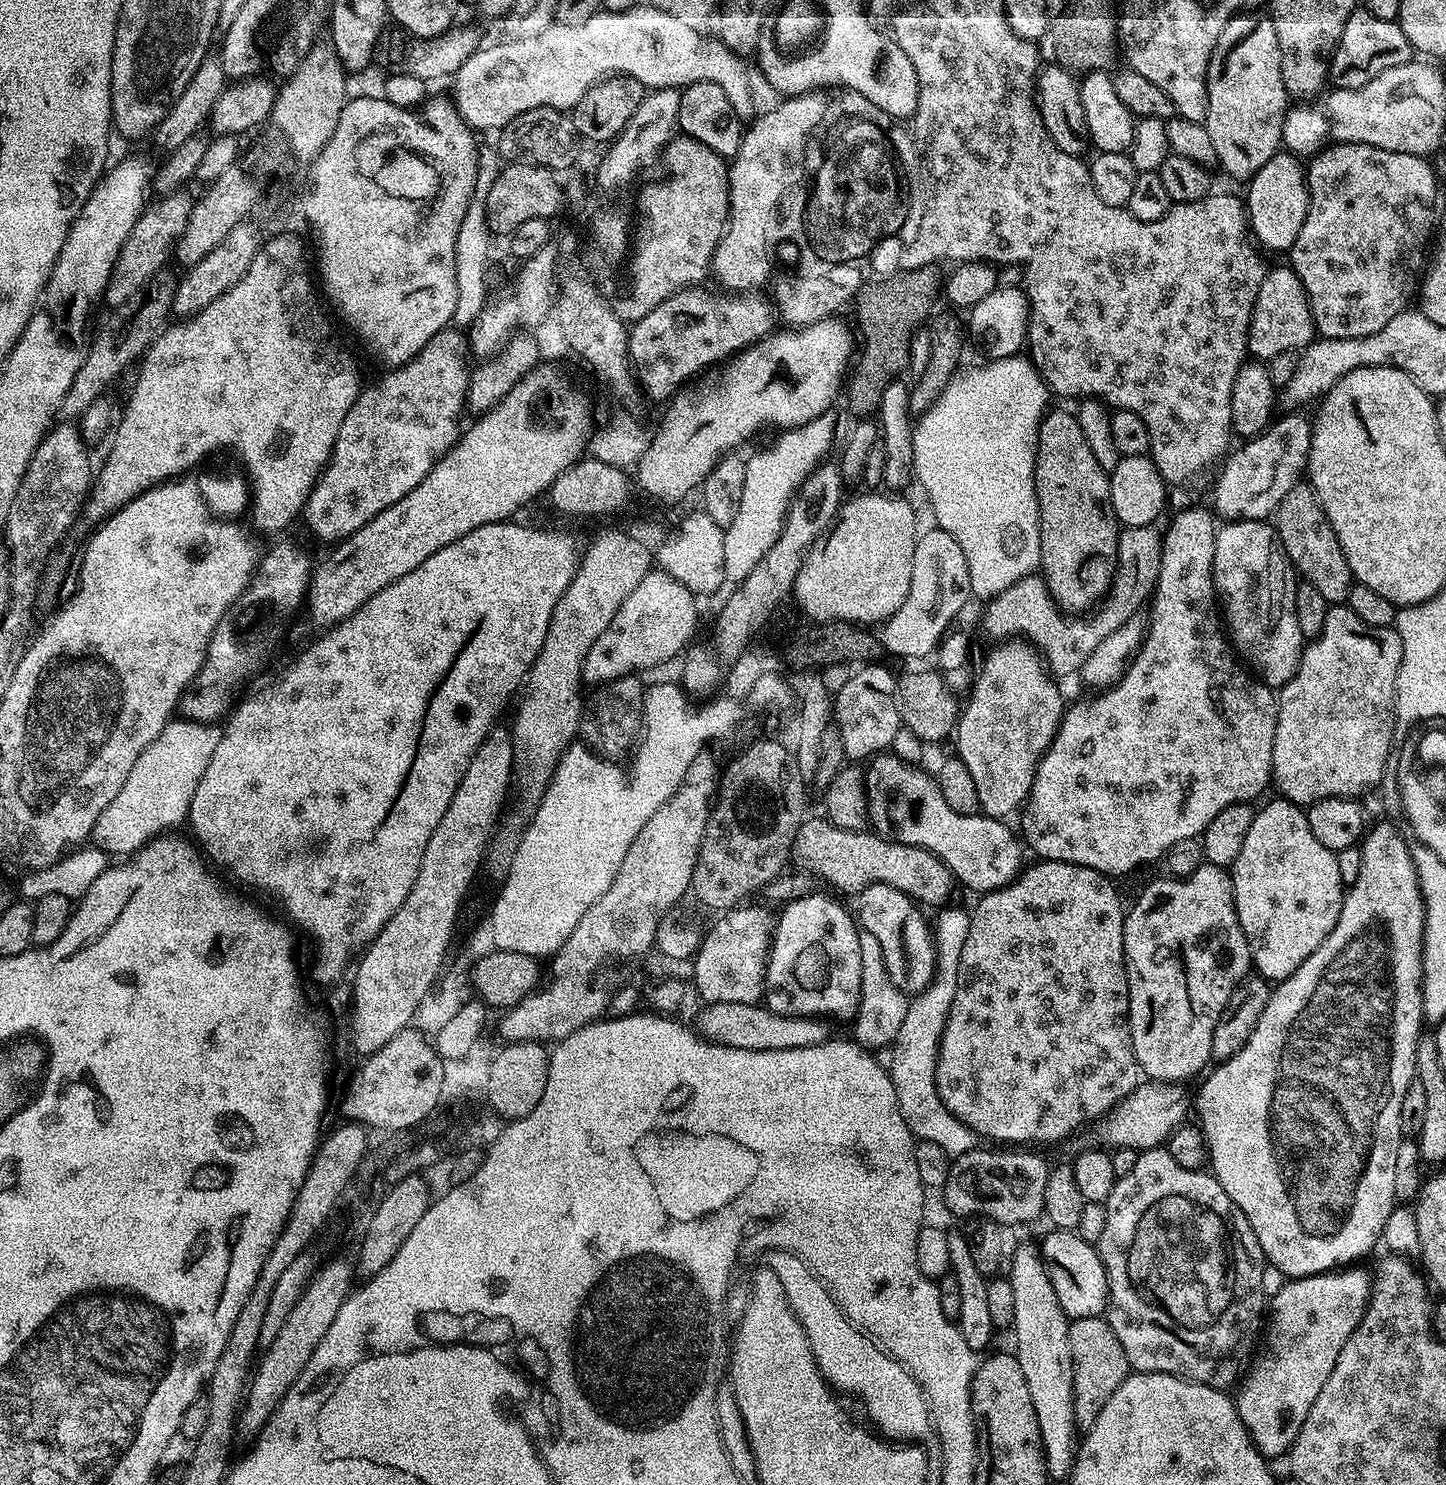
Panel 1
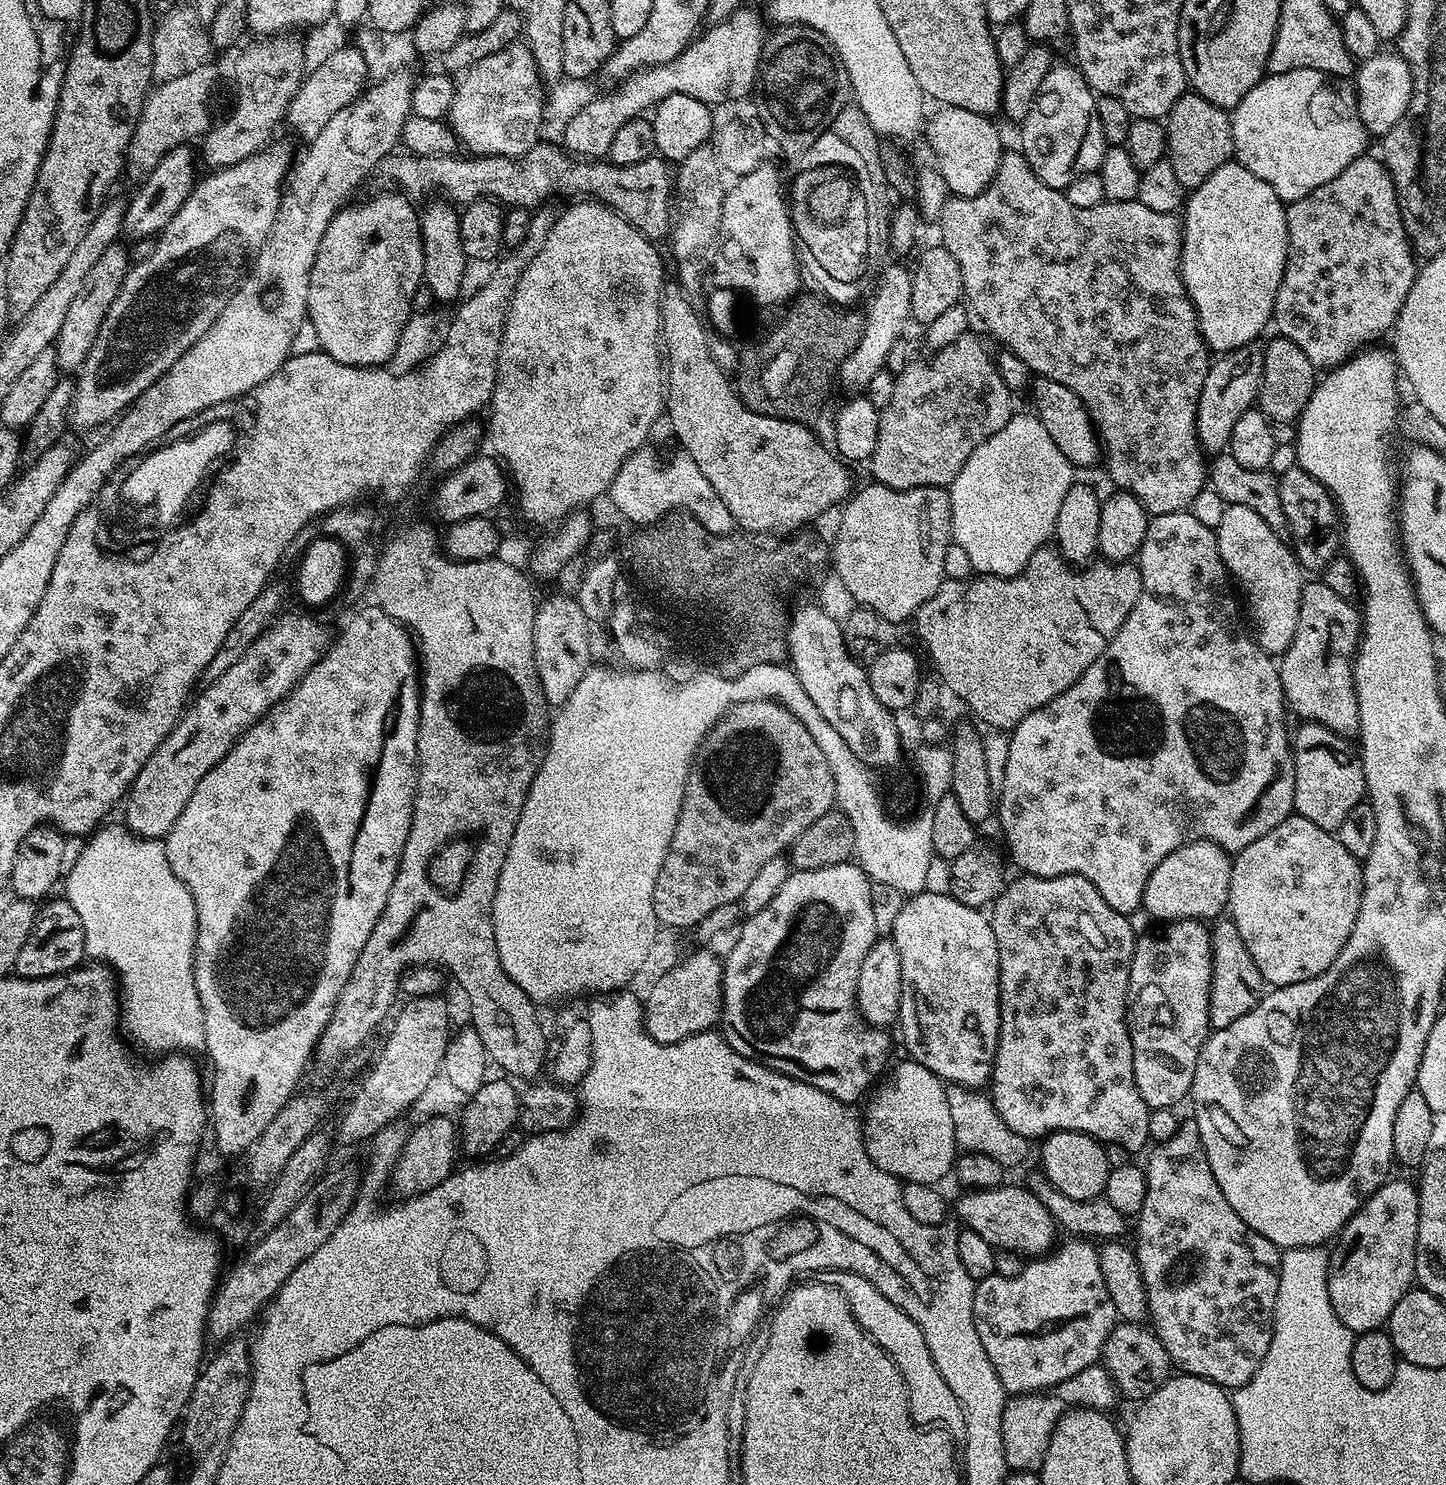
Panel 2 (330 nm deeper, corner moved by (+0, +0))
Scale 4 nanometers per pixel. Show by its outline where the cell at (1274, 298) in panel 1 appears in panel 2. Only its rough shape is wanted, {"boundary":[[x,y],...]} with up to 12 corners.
{"boundary":[[1263,347],[1209,363],[1196,411],[1205,453],[1223,453],[1257,403]]}

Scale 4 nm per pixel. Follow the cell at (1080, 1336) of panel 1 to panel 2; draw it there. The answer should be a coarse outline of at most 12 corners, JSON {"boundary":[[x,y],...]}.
{"boundary":[[1116,1323],[1102,1367],[1143,1402],[1174,1368],[1151,1327]]}

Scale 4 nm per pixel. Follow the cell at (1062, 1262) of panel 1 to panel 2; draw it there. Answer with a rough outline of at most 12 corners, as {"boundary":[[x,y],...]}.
{"boundary":[[1027,1187],[968,1190],[960,1224],[1040,1258],[1058,1225]]}

